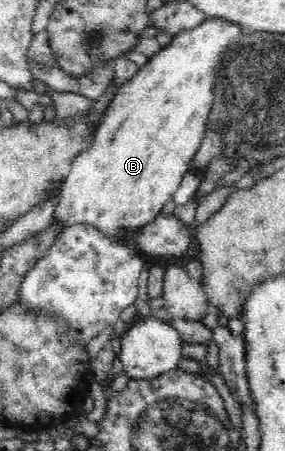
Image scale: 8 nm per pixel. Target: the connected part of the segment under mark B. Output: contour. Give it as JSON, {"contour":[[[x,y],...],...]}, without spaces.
{"contour":[[[206,16],[196,28],[172,36],[172,42],[166,48],[161,46],[155,52],[158,54],[138,68],[137,74],[118,88],[103,112],[94,132],[94,142],[72,162],[58,194],[55,222],[61,222],[64,227],[89,224],[122,242],[126,232],[134,232],[154,222],[164,206],[173,200],[174,192],[188,172],[188,164],[200,148],[213,107],[216,70],[220,68],[227,48],[242,35],[243,28],[237,24]]]}

